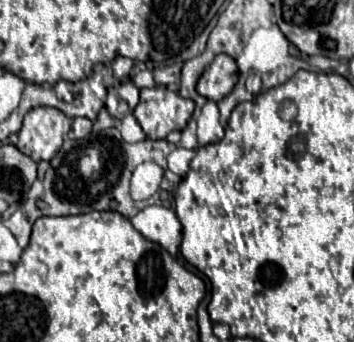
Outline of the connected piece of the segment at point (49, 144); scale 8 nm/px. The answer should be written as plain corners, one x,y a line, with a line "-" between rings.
38,106
30,110
18,132
16,148
34,162
52,160
60,150
64,136
72,128
72,118
56,108

